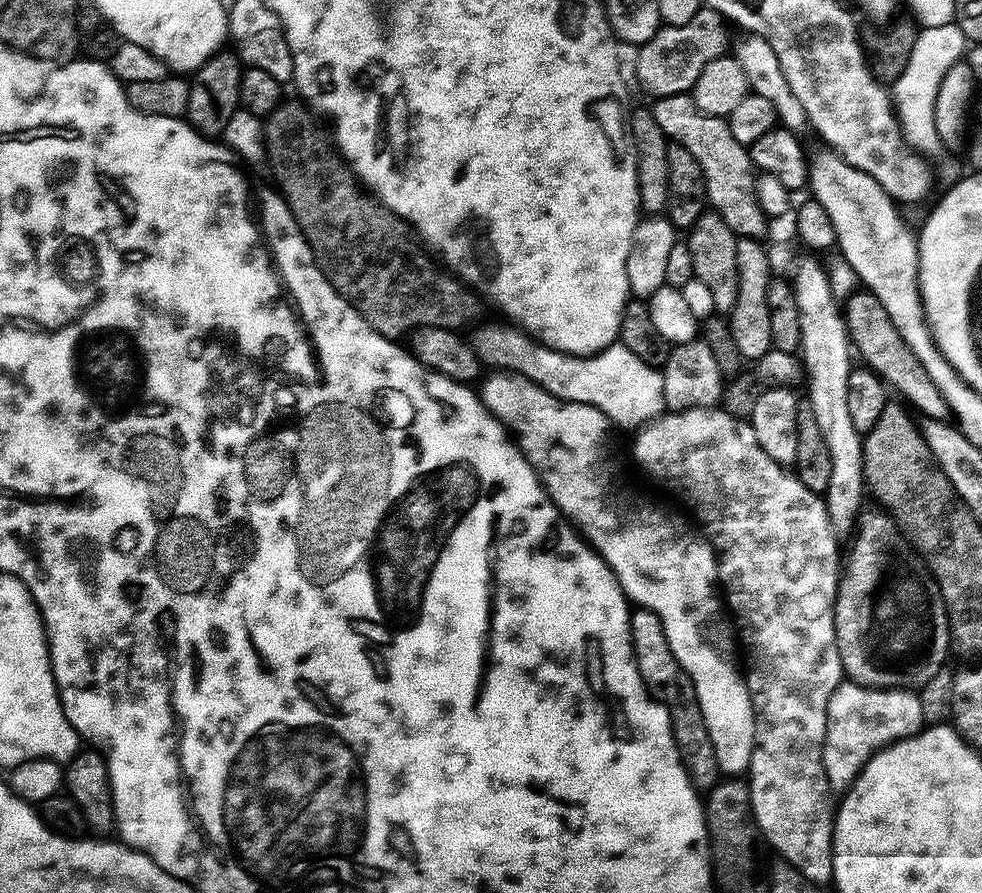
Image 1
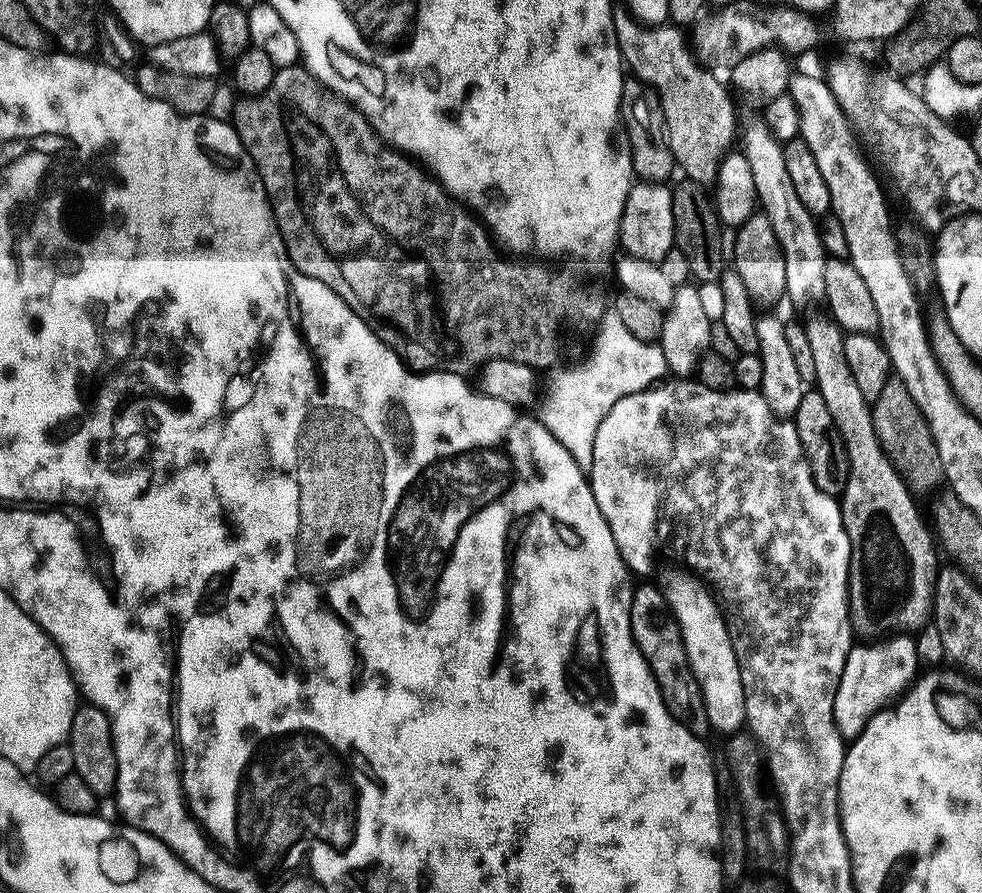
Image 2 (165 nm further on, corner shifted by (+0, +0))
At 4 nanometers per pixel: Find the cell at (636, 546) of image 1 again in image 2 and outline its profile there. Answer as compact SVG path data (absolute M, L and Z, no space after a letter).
M683 571L670 573L662 583L662 591L673 618L680 624L680 633L684 639L683 655L700 683L709 725L723 734L735 734L745 727L746 721L740 667L728 625L724 622L724 614L709 585L691 571Z

